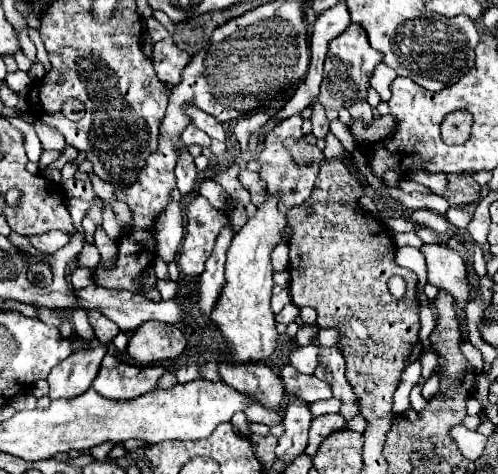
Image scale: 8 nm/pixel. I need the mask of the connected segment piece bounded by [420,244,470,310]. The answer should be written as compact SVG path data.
M424 244L420 250L424 252L424 258L428 262L428 282L450 292L458 308L466 310L470 284L468 268L462 254L444 244Z

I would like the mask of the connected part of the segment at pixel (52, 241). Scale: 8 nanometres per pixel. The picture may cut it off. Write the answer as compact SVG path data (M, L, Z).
M52 230L52 232L40 234L40 236L30 236L28 240L30 240L30 246L34 246L38 252L46 252L46 254L52 254L68 244L68 236L60 230Z

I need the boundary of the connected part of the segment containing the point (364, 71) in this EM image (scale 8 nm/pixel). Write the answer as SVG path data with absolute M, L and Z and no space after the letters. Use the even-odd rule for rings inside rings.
M350 24L348 30L344 34L340 34L338 38L334 38L328 48L328 56L326 56L326 64L324 64L326 76L320 86L318 102L324 108L332 108L332 110L340 110L342 106L348 108L354 102L364 102L368 98L370 76L374 74L374 68L380 62L382 62L382 56L368 44L364 28L360 28L358 24Z

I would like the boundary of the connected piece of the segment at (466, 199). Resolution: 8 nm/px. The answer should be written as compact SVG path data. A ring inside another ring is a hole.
M452 174L446 178L448 178L448 186L444 190L444 198L454 202L456 206L464 206L464 204L482 200L482 196L480 196L482 188L474 182L474 178L470 174Z

